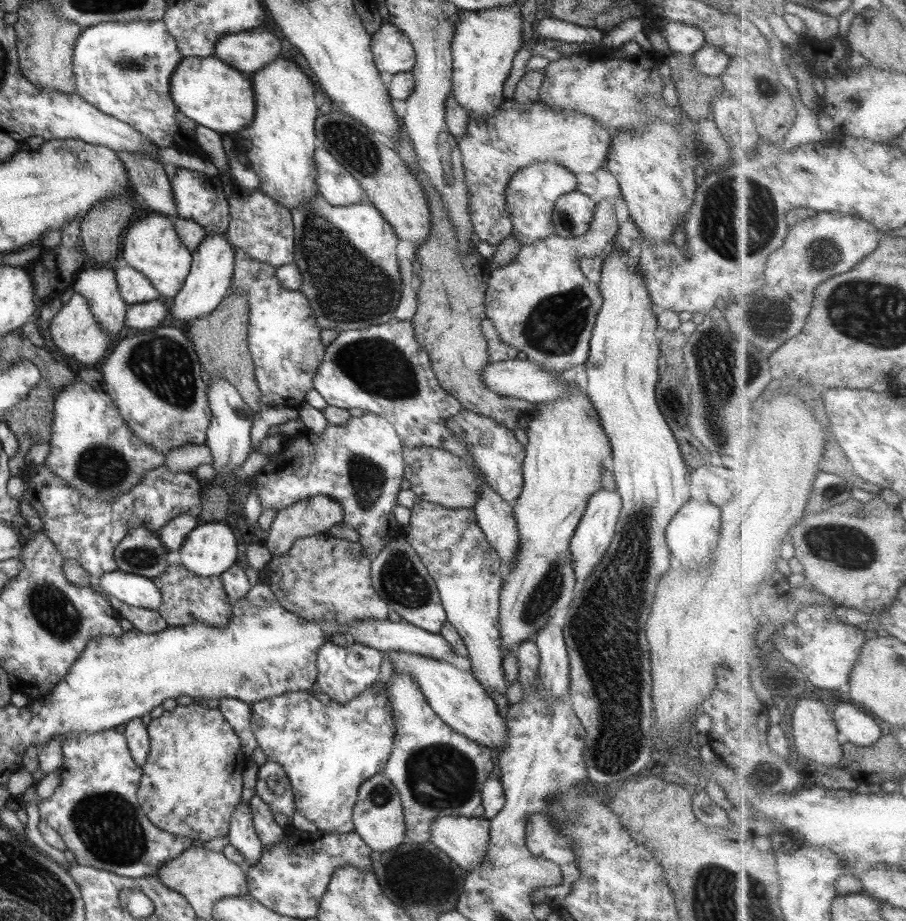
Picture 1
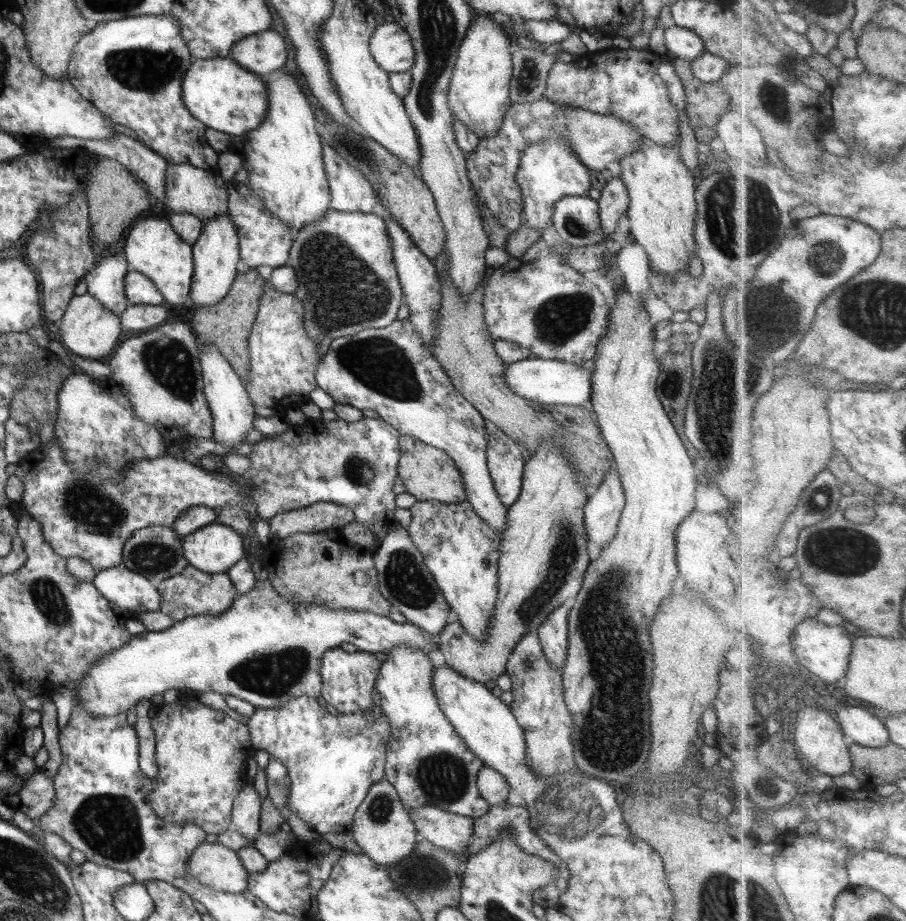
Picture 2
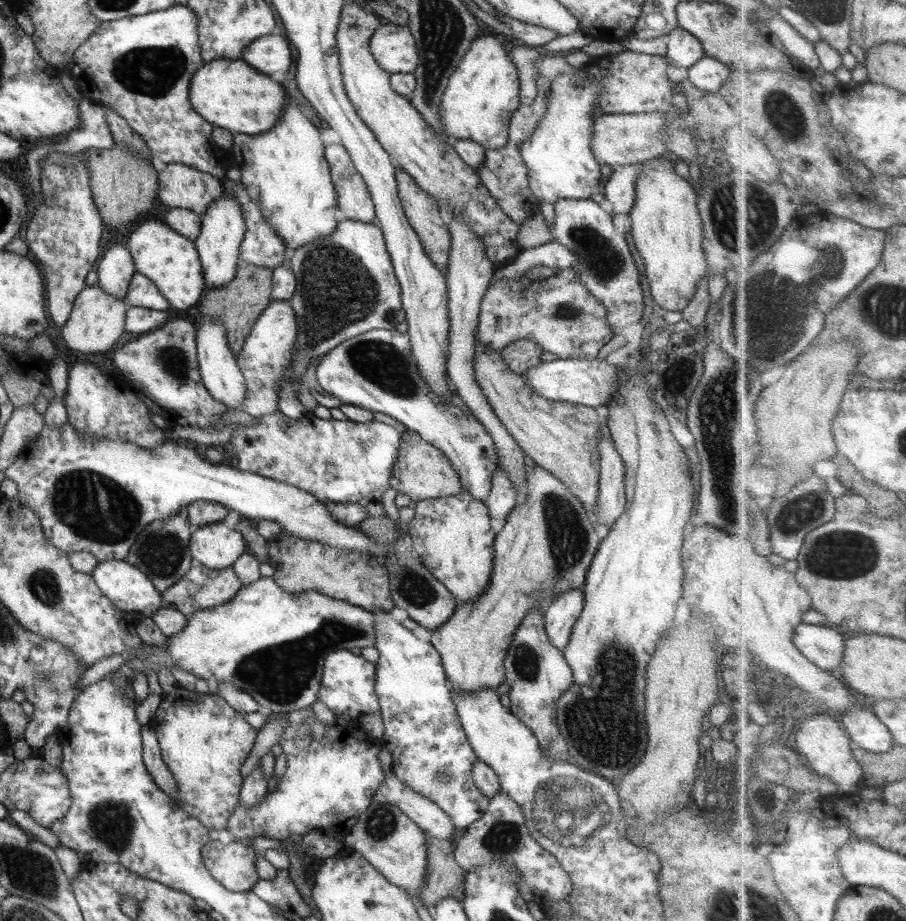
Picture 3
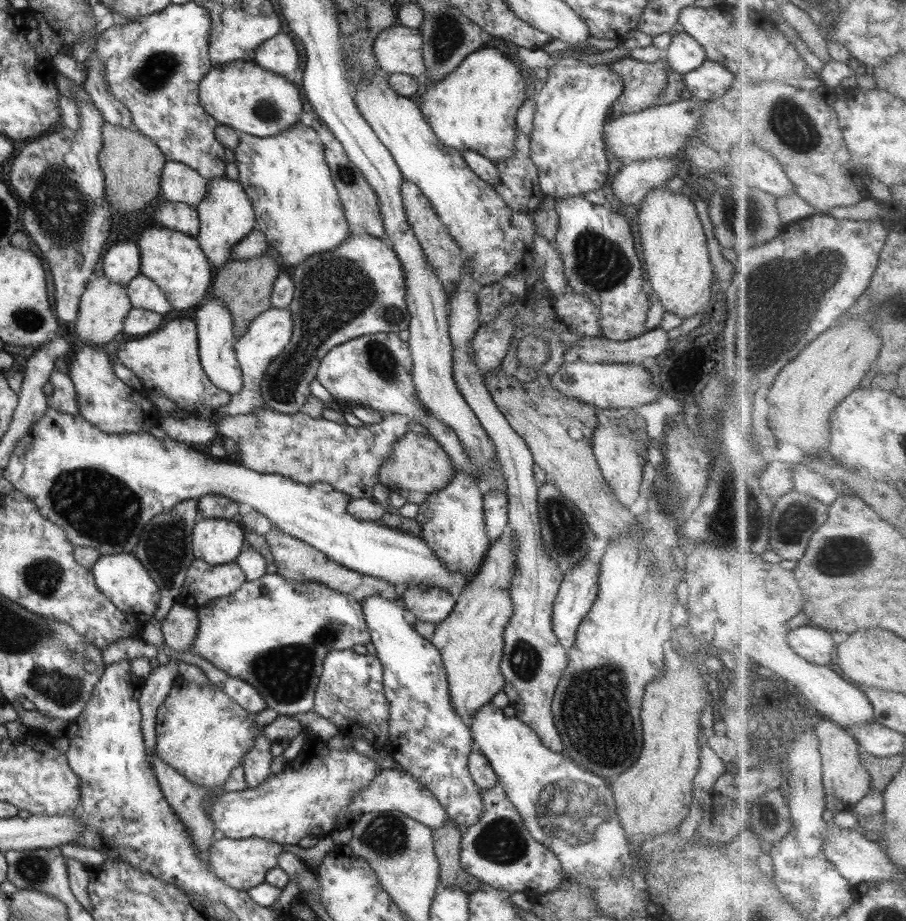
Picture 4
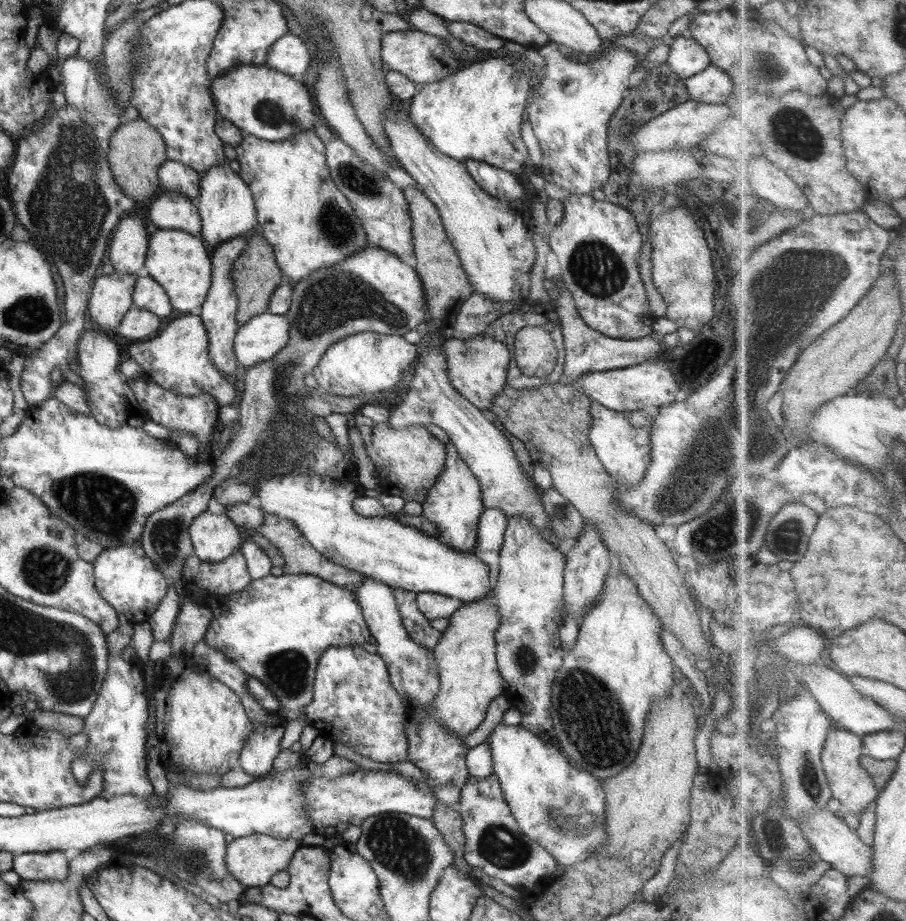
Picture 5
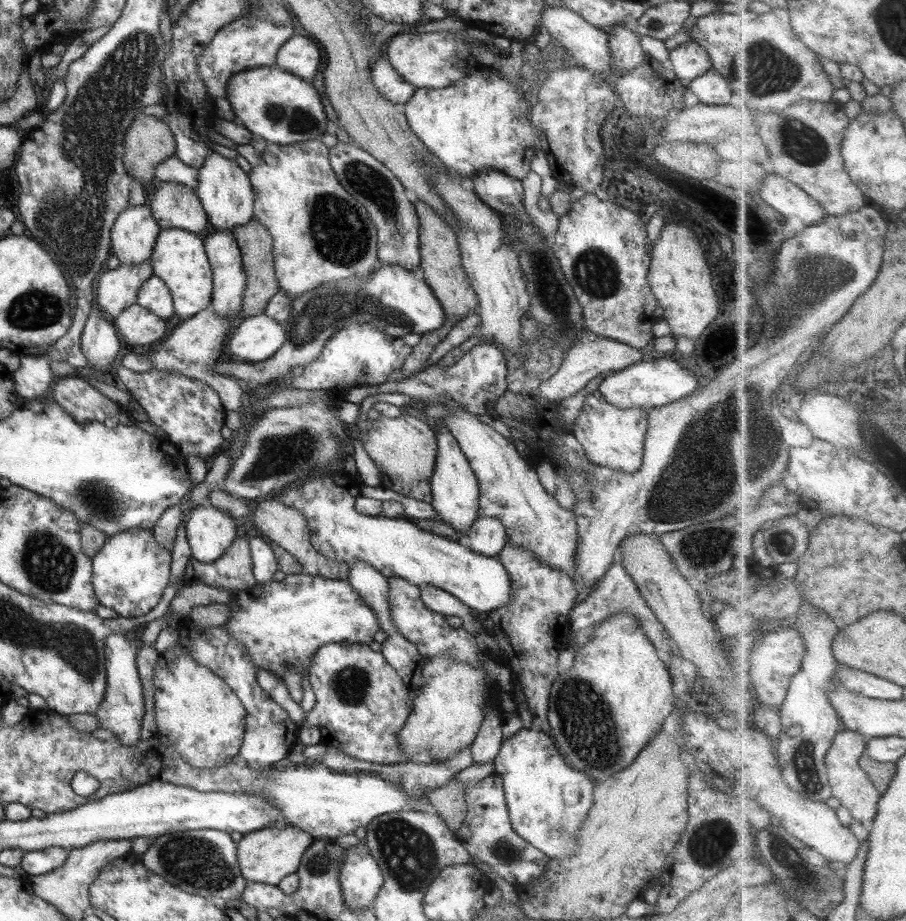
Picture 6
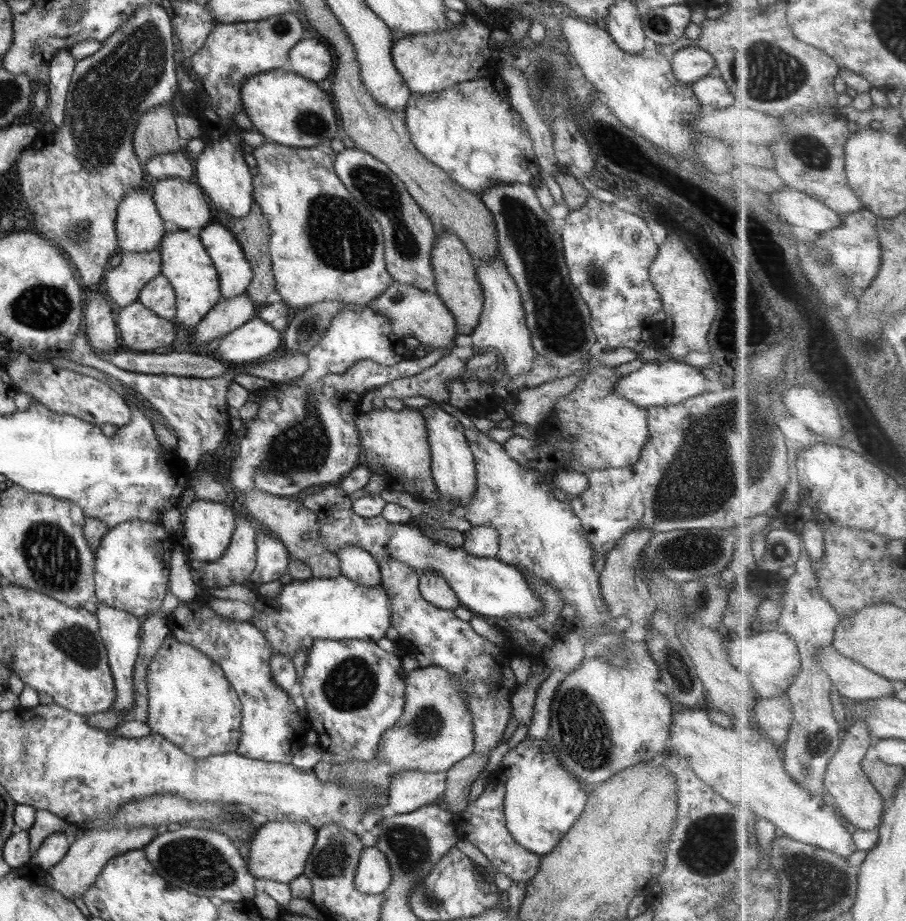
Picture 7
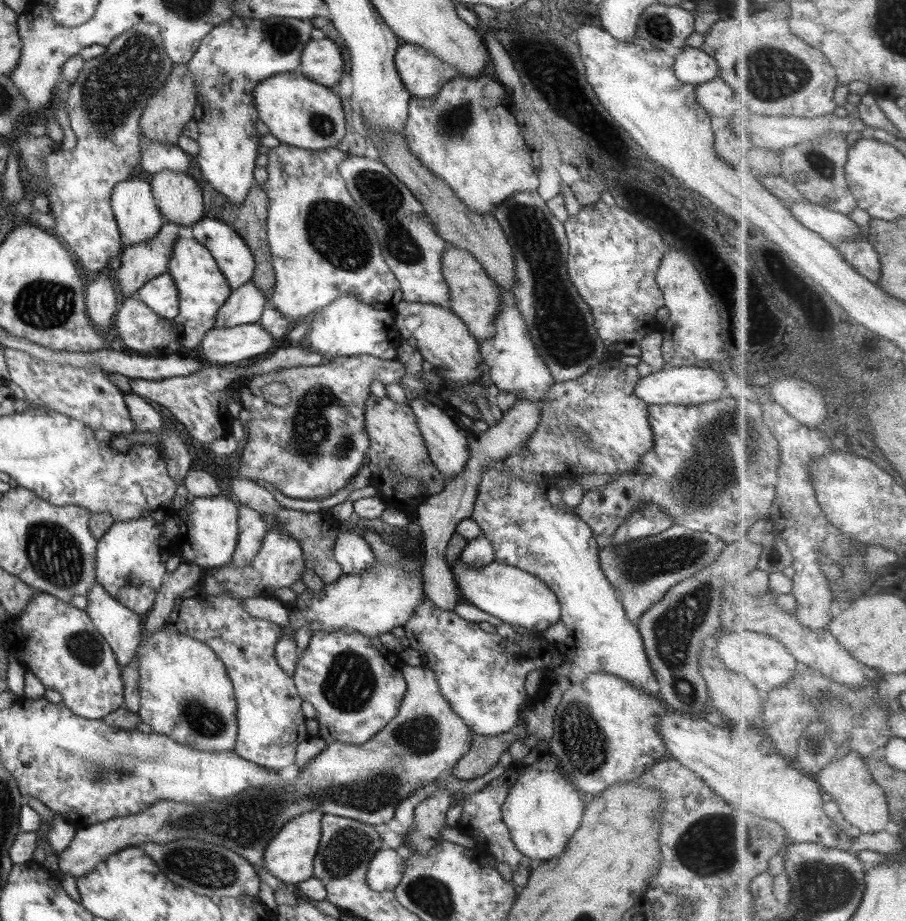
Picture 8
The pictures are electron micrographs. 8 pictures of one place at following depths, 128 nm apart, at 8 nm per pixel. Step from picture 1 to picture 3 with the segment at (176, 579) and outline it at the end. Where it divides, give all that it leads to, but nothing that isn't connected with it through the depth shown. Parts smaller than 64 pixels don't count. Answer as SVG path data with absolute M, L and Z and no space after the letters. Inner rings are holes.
M193 561L192 568L186 572L184 578L179 579L177 583L172 584L164 592L160 592L162 595L162 606L164 608L176 609L189 617L198 609L209 609L230 601L238 590L241 589L242 585L242 581L240 581L232 567L212 570L199 564L198 561Z

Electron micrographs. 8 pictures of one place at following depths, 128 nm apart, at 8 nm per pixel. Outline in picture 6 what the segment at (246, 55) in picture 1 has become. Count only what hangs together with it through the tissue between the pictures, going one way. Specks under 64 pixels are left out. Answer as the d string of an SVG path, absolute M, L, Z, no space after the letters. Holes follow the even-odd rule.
M294 35L276 56L276 65L305 80L312 80L320 68L323 52L311 36Z

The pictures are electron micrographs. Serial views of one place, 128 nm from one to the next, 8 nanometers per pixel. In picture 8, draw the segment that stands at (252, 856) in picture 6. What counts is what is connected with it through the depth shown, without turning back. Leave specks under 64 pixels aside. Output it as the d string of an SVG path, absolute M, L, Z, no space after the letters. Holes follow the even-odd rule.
M312 810L294 818L290 822L286 822L282 826L282 830L278 830L278 834L274 834L274 838L268 842L268 846L266 846L264 854L262 854L264 868L267 868L268 872L278 880L296 886L314 877L314 865L312 865L312 862L314 862L314 856L318 852L318 846L320 846L322 818L323 813L321 811Z

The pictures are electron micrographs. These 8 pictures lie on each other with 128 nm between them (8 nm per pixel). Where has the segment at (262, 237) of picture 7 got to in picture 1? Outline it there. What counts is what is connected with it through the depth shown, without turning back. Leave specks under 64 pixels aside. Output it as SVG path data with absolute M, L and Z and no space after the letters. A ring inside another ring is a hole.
M234 291L224 297L224 300L211 312L203 317L194 318L188 324L185 333L192 341L198 360L206 378L224 377L226 381L238 389L246 405L256 414L267 408L262 404L262 394L256 382L254 364L248 344L248 328L250 307L246 301L246 293Z

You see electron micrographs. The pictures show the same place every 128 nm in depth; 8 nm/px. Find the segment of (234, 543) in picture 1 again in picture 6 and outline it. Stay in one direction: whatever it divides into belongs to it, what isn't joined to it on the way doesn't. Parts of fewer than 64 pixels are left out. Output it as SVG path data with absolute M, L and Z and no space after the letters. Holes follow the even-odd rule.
M212 505L192 508L185 519L191 557L207 563L218 560L236 539L238 523L228 513Z

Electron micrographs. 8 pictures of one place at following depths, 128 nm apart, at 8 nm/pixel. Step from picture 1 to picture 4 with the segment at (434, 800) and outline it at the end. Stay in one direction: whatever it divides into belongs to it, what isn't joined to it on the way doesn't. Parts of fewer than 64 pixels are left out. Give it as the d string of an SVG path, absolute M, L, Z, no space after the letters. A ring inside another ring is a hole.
M372 594L360 603L371 642L376 648L376 657L382 663L383 693L390 704L388 728L392 745L391 757L400 764L402 771L406 771L415 781L430 790L445 809L448 819L462 828L474 824L480 819L483 808L480 788L476 786L468 770L468 755L475 750L476 745L470 736L468 724L454 713L450 703L447 675L440 651L404 619L406 608L397 600Z

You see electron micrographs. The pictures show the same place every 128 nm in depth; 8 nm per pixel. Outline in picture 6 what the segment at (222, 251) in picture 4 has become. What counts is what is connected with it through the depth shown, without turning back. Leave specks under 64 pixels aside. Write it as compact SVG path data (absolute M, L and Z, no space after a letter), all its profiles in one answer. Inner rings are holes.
M212 152L206 157L204 165L198 169L196 194L205 209L210 229L231 231L236 226L244 226L253 220L254 190L250 177L231 158Z

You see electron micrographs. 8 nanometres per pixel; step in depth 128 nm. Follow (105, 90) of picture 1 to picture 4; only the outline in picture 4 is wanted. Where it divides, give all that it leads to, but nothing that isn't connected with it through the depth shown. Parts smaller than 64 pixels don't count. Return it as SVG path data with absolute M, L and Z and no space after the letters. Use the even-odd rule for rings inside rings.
M194 1L186 4L170 3L157 13L137 16L124 24L113 24L99 35L94 48L98 59L102 61L102 77L106 77L108 91L130 110L132 126L154 141L167 161L181 162L207 179L224 176L228 163L224 157L226 147L218 142L214 134L218 121L206 113L198 97L200 81L212 67L208 41L210 22L210 13Z

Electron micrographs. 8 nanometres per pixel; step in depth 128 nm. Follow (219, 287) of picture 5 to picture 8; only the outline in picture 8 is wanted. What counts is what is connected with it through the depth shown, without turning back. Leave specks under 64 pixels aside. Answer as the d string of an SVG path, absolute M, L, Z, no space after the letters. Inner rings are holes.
M204 217L192 226L192 233L216 260L230 290L251 280L255 261L250 247L226 222Z

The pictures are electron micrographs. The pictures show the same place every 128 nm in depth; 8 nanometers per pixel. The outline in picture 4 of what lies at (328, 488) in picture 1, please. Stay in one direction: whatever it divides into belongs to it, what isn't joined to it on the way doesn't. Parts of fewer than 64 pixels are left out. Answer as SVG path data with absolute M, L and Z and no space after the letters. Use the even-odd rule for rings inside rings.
M260 408L258 412L252 412L251 414L238 416L220 415L220 419L218 419L218 432L222 437L232 438L232 440L236 441L238 448L240 448L240 465L244 466L246 469L254 470L260 474L280 474L282 477L290 478L294 480L294 482L303 485L312 485L314 482L318 481L326 482L326 484L332 485L334 489L342 491L343 493L348 493L348 497L352 500L357 498L374 498L374 494L372 494L372 485L380 482L378 474L381 469L381 464L384 463L386 457L390 457L390 451L392 451L392 444L394 444L394 441L398 441L399 438L403 437L405 432L409 431L408 424L410 424L410 422L412 422L412 419L406 417L406 415L385 414L378 424L363 424L362 426L354 427L349 424L342 425L332 420L324 419L324 417L312 418L303 410L296 414L280 414L279 412L274 412L274 410Z

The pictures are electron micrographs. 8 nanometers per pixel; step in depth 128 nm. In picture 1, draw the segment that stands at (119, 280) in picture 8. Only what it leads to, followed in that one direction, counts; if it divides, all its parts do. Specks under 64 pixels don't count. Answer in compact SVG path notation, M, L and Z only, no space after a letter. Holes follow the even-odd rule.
M74 292L67 304L63 304L58 314L54 315L50 324L52 342L62 350L66 356L82 362L82 364L96 364L100 362L110 346L110 336L102 326L94 320L94 313L90 305L81 294Z

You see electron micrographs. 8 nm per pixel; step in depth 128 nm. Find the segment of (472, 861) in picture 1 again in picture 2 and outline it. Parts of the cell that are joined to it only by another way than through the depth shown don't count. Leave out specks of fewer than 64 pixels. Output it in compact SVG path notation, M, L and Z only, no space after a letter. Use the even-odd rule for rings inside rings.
M430 805L407 812L414 821L419 839L426 839L456 856L466 856L470 837L474 837L474 819Z

